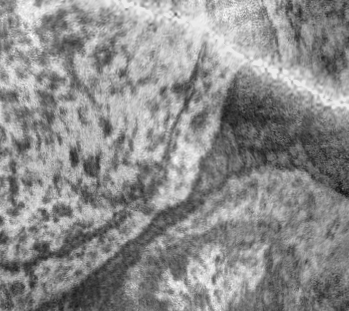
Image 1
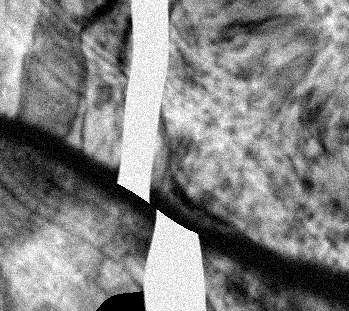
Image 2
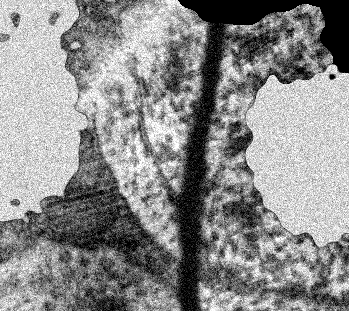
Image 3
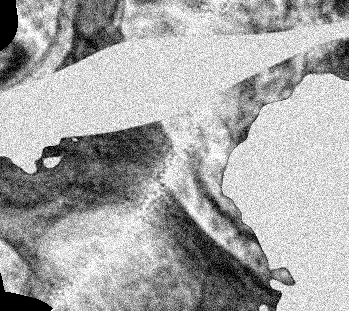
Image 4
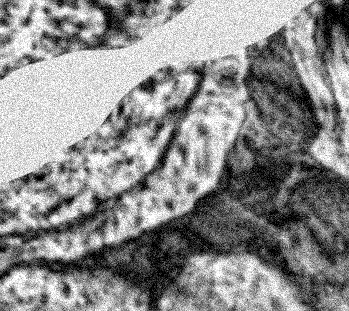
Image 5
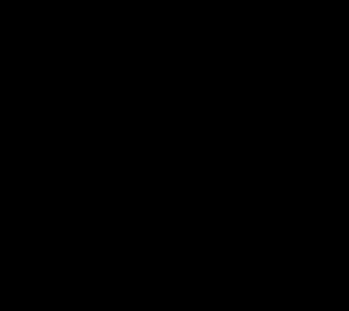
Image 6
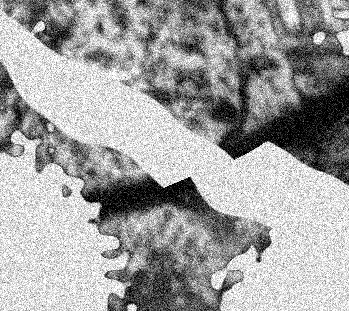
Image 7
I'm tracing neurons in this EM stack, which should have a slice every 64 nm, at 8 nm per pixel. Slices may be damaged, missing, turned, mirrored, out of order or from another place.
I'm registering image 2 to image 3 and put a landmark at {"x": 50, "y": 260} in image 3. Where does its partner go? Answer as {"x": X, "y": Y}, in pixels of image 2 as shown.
{"x": 82, "y": 226}

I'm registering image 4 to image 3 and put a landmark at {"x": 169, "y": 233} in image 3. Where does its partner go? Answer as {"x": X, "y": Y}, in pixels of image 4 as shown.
{"x": 203, "y": 218}

